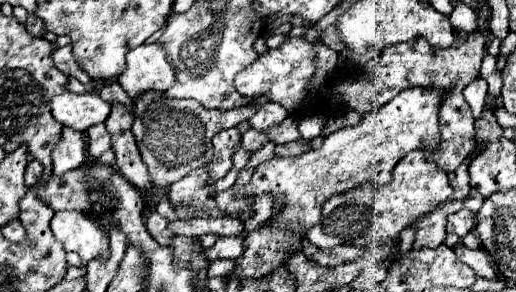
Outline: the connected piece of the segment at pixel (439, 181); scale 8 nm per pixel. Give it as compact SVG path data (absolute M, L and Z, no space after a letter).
M414 150L396 164L394 180L388 186L354 188L342 196L330 198L322 208L320 224L308 228L308 240L316 248L334 248L342 244L368 246L378 240L390 240L450 196L452 188L448 184L448 174L438 168L436 162L428 160L424 150Z

